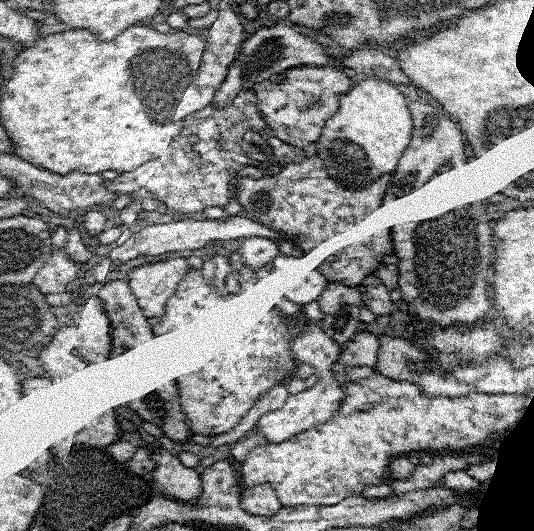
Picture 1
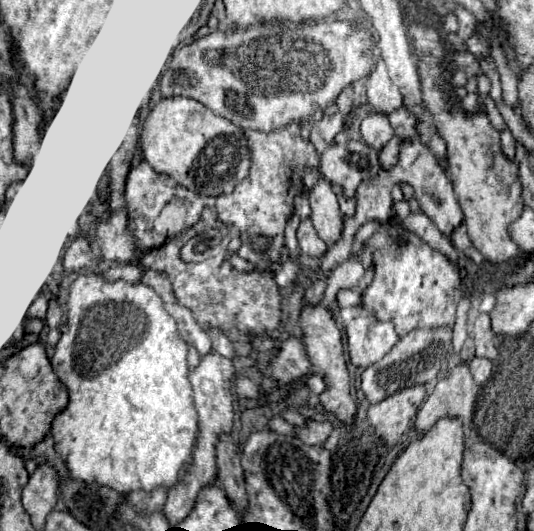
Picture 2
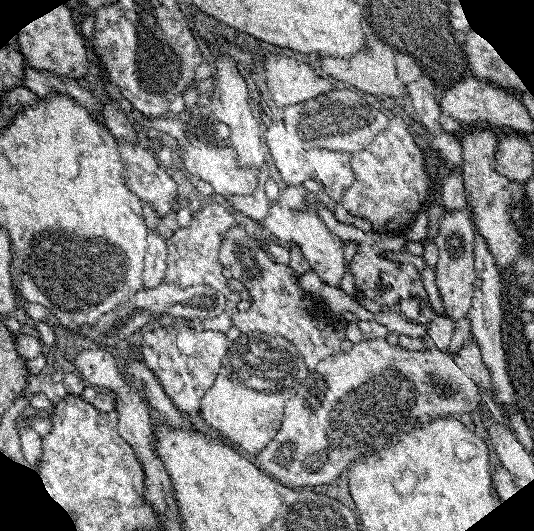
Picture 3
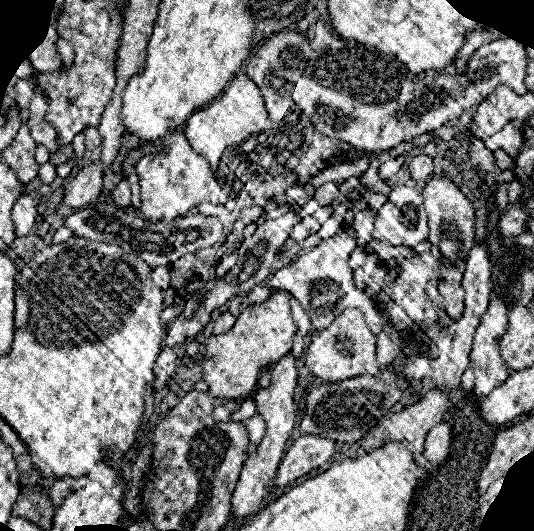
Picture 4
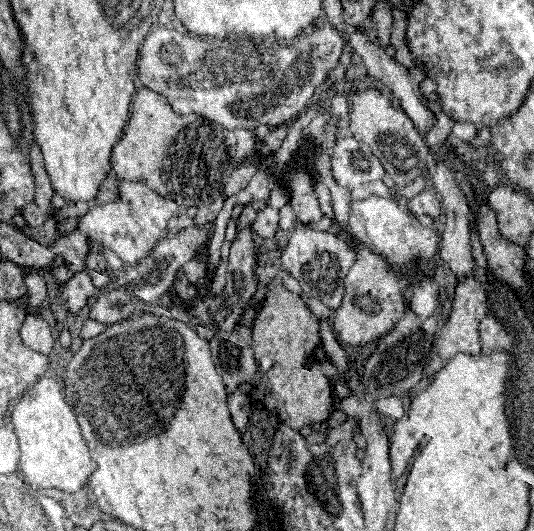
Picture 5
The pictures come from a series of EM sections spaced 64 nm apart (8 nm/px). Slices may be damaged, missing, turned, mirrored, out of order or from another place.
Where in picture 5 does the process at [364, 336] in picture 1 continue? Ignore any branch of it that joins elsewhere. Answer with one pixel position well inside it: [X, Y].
[340, 105]

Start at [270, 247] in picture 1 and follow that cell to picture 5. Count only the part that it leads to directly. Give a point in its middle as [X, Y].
[267, 222]

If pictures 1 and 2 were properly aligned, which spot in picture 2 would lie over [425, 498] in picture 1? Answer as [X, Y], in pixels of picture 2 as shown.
[503, 77]

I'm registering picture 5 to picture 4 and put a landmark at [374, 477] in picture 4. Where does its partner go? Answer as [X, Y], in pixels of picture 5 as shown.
[452, 404]

